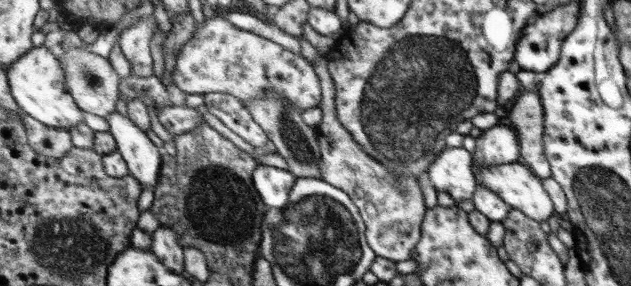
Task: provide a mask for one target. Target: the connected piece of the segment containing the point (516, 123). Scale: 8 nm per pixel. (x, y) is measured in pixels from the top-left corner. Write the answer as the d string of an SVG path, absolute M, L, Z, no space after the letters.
M539 82L537 84L537 87L533 87L532 89L525 89L521 95L517 98L517 100L515 101L515 103L505 112L505 118L506 118L506 122L507 125L510 126L510 128L512 128L512 131L515 133L516 136L516 141L519 147L519 156L521 156L521 158L523 159L523 162L525 162L526 166L529 166L529 170L532 171L532 174L535 174L537 176L537 178L548 178L551 176L551 164L548 163L547 160L547 156L544 154L544 107L543 107L543 103L541 102L541 97L538 91L538 85Z

